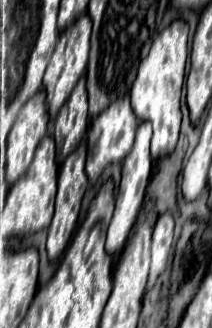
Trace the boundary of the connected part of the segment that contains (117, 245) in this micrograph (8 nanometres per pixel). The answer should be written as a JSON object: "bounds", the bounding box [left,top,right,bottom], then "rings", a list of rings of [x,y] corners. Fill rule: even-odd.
{"bounds":[106,121,152,253],"rings":[[[142,121],[138,125],[136,131],[136,141],[132,145],[132,151],[128,153],[128,157],[124,157],[122,161],[122,181],[118,187],[118,195],[116,195],[116,209],[114,209],[114,217],[108,229],[108,239],[106,239],[106,251],[108,253],[120,253],[126,239],[130,237],[130,231],[134,227],[134,221],[138,217],[138,211],[142,207],[144,195],[146,195],[146,185],[150,179],[150,171],[152,171],[152,159],[150,159],[150,137],[152,137],[152,127],[148,125],[148,121]]]}

